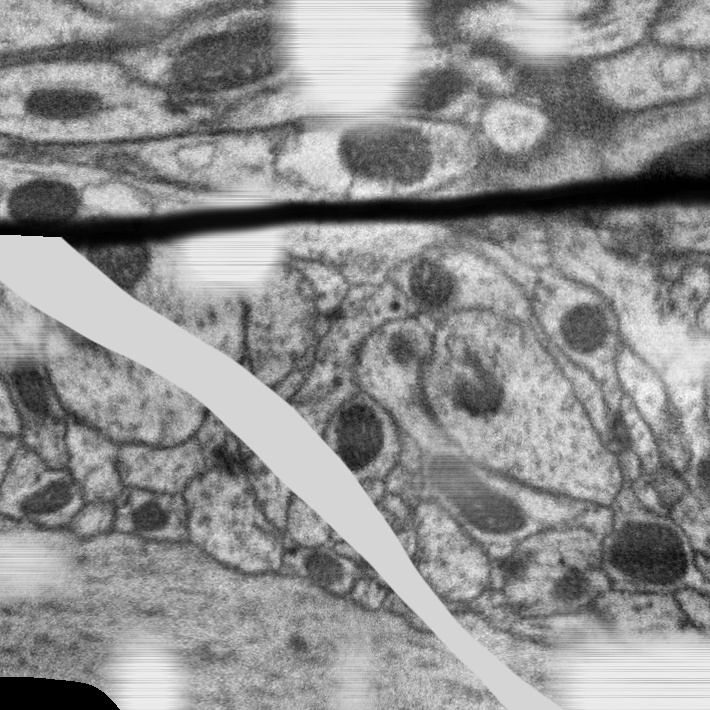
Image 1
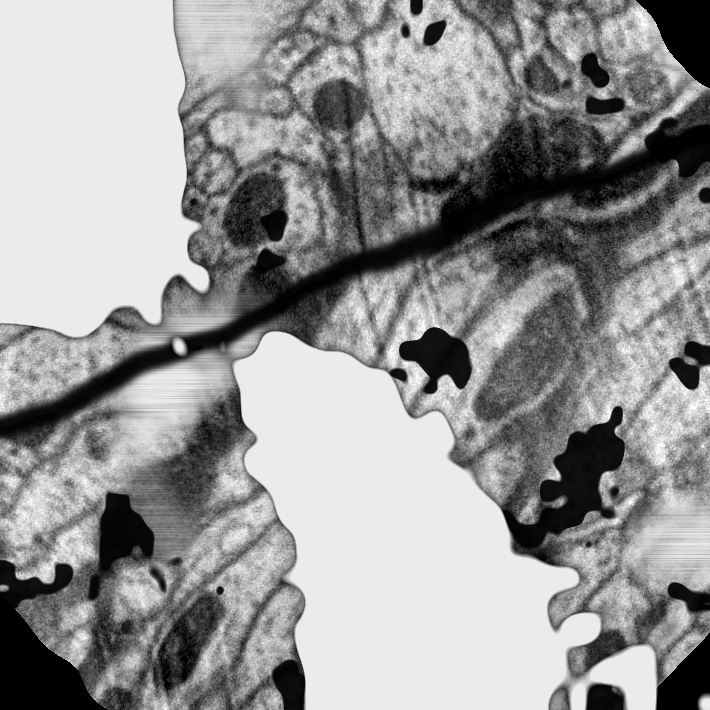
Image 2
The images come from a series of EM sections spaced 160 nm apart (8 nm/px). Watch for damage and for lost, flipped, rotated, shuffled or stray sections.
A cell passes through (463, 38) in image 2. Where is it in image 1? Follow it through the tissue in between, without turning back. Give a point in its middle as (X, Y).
(123, 366)

